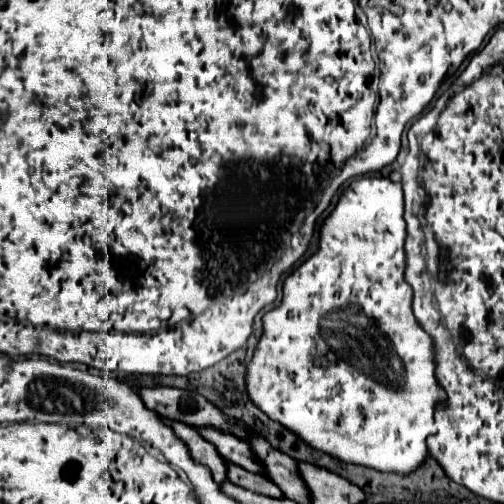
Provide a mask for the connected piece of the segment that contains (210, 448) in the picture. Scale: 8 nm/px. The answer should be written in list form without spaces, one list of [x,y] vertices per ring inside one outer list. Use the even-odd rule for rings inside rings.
[[[165,420],[163,422],[173,428],[175,436],[179,436],[179,440],[185,442],[185,446],[189,448],[189,454],[191,458],[197,462],[197,464],[203,464],[211,470],[211,476],[217,484],[225,482],[225,460],[219,456],[219,452],[215,450],[213,444],[209,444],[207,440],[203,440],[197,430],[193,430],[191,426],[185,426],[185,424],[179,424],[175,420]]]

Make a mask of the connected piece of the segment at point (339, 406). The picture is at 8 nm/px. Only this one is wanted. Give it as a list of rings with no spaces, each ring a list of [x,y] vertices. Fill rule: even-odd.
[[[357,178],[351,182],[347,192],[339,198],[333,214],[323,222],[319,250],[307,258],[299,268],[293,270],[285,278],[283,284],[283,300],[281,306],[267,312],[263,316],[263,336],[257,344],[253,360],[247,366],[247,390],[249,398],[271,418],[281,422],[285,428],[293,430],[301,440],[311,444],[315,450],[327,452],[339,460],[369,466],[383,472],[413,472],[425,458],[427,446],[425,438],[433,434],[433,410],[435,404],[443,400],[443,392],[435,380],[435,364],[433,364],[433,342],[427,332],[417,324],[411,312],[411,286],[403,280],[405,270],[405,220],[403,220],[403,192],[401,184],[391,182],[389,178]]]

